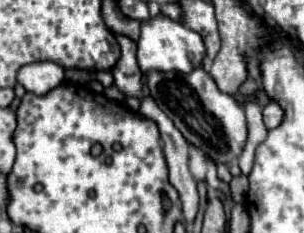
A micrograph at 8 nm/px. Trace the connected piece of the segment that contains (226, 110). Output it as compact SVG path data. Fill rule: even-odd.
M201 67L191 75L179 73L147 73L149 95L159 103L165 115L173 121L173 125L183 133L185 141L215 163L231 165L237 163L247 141L247 119L243 107L231 97L223 95L209 73Z

